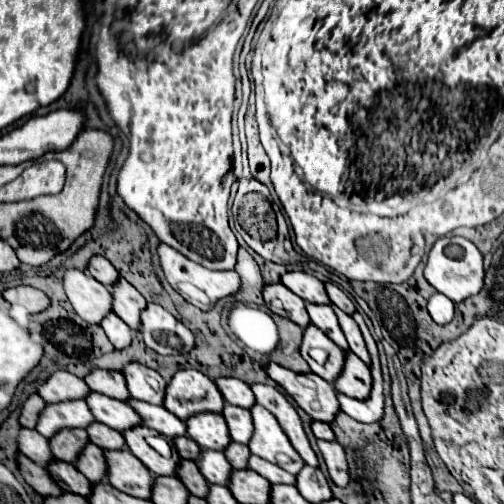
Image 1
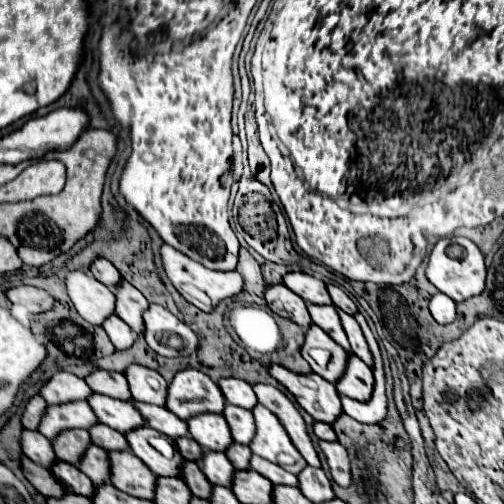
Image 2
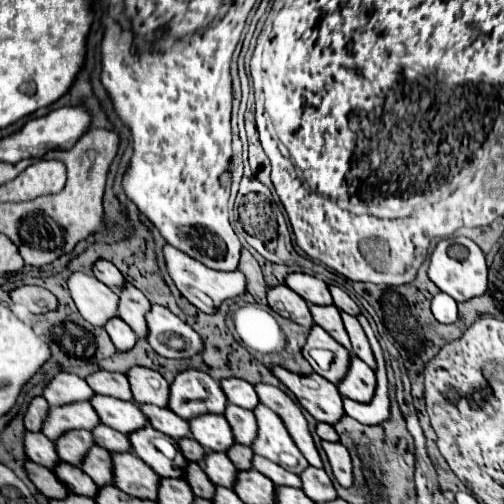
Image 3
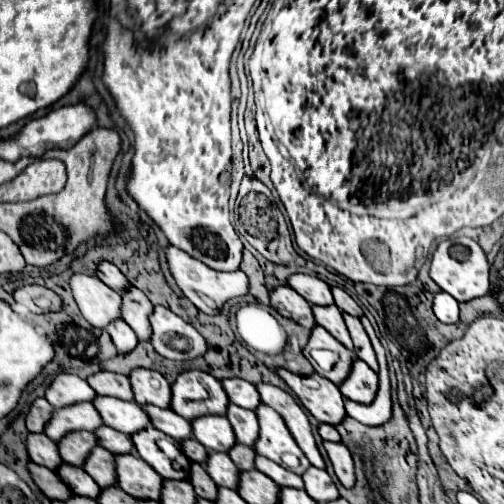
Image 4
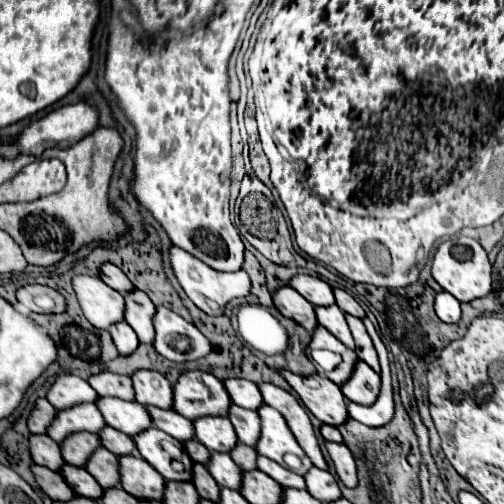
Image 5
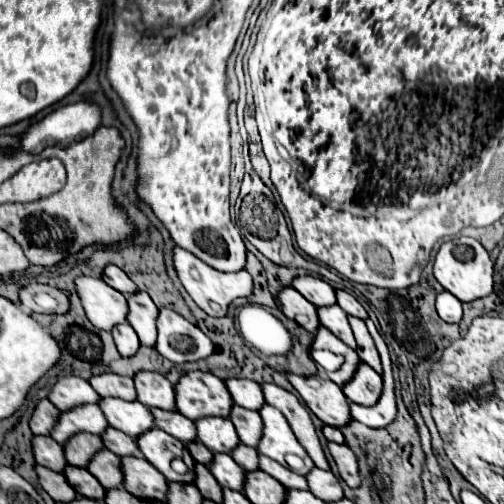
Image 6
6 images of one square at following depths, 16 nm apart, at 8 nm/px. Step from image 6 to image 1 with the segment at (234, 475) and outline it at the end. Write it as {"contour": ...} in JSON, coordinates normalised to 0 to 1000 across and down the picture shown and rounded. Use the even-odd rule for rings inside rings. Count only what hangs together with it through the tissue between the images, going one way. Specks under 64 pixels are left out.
{"contour":[[[397,893],[389,925],[413,960],[452,960],[460,925],[444,913],[444,901],[433,893]]]}

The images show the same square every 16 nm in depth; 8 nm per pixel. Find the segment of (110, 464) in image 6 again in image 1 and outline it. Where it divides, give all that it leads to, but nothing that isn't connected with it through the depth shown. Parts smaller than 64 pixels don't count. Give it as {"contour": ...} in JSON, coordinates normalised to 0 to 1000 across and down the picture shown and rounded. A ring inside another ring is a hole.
{"contour":[[[171,881],[151,913],[151,933],[167,940],[179,956],[198,956],[210,948],[210,921],[202,905],[202,889],[190,881]]]}

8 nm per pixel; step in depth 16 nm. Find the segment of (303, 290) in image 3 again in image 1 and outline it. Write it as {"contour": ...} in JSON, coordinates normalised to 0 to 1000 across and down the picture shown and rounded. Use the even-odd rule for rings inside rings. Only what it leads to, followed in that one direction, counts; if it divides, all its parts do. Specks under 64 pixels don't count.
{"contour":[[[583,536],[583,540],[563,540],[556,548],[556,560],[583,579],[587,587],[595,587],[603,599],[627,599],[627,603],[655,603],[647,579],[643,579],[643,560],[631,556],[619,544],[607,544],[599,536]]]}

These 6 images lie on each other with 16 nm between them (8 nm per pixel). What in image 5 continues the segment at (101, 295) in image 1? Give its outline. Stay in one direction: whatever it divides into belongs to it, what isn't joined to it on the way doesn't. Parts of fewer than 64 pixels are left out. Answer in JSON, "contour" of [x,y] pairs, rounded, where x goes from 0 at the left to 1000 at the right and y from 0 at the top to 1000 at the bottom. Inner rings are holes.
{"contour":[[[155,544],[143,552],[143,571],[147,571],[151,595],[163,611],[167,631],[183,647],[210,655],[218,643],[246,635],[242,631],[242,611],[246,611],[242,583],[214,571],[198,552]]]}

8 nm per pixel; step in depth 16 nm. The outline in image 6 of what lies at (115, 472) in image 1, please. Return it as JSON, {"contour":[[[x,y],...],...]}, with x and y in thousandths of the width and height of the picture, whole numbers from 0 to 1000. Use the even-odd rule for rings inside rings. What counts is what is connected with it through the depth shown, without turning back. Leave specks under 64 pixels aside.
{"contour":[[[250,905],[238,913],[246,972],[282,992],[329,992],[333,952],[282,905]]]}

